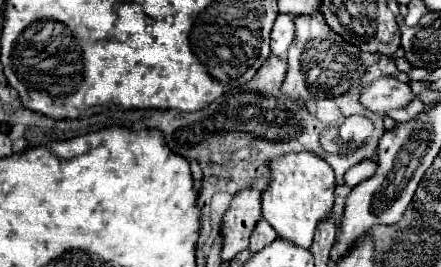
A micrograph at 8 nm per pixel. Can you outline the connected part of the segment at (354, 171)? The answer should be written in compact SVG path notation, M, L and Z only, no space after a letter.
M363 160L363 162L355 164L353 168L349 168L349 170L345 172L343 182L345 182L345 186L353 188L353 186L357 186L359 182L367 180L369 176L373 176L373 172L375 172L375 164L373 164L373 160Z

